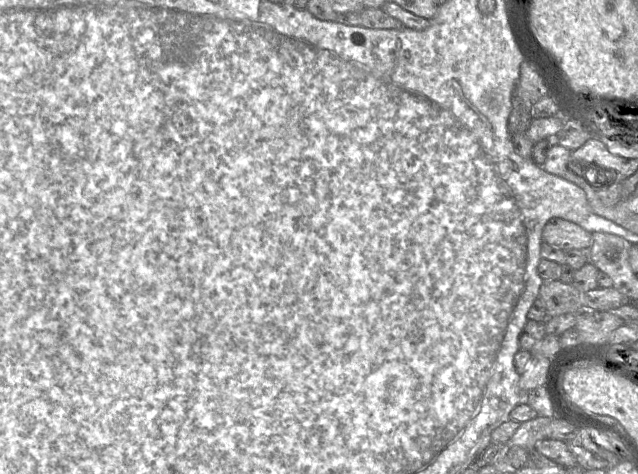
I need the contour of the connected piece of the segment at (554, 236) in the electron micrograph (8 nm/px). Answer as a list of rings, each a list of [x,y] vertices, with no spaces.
[[[554,217],[545,224],[542,239],[562,250],[588,251],[592,244],[592,233],[572,221]]]

